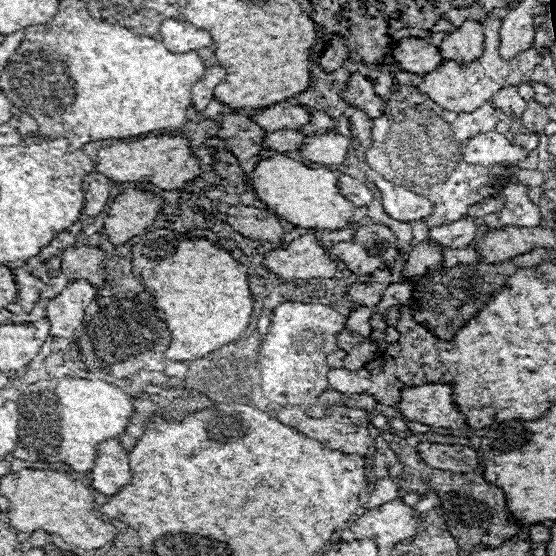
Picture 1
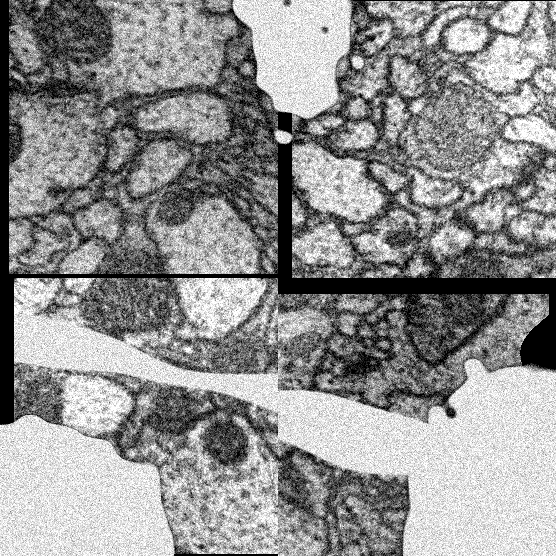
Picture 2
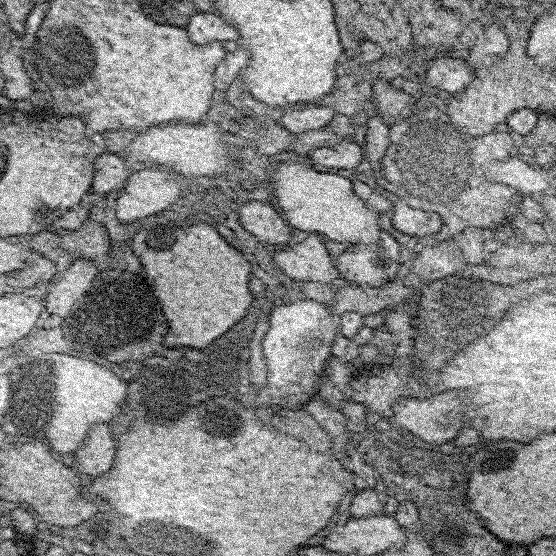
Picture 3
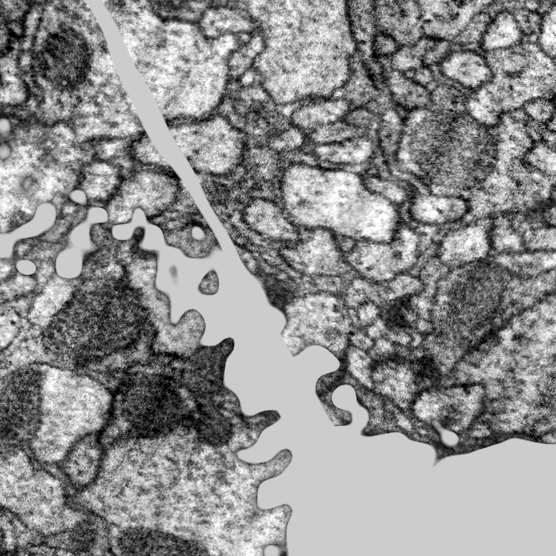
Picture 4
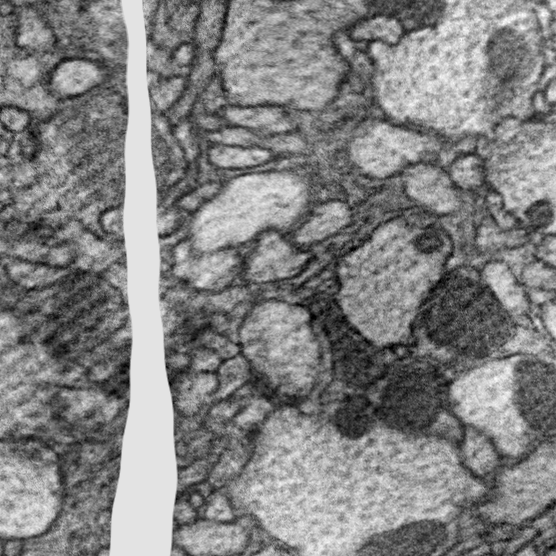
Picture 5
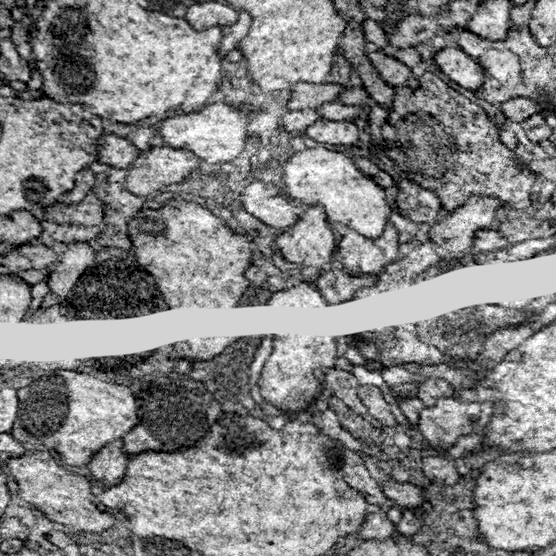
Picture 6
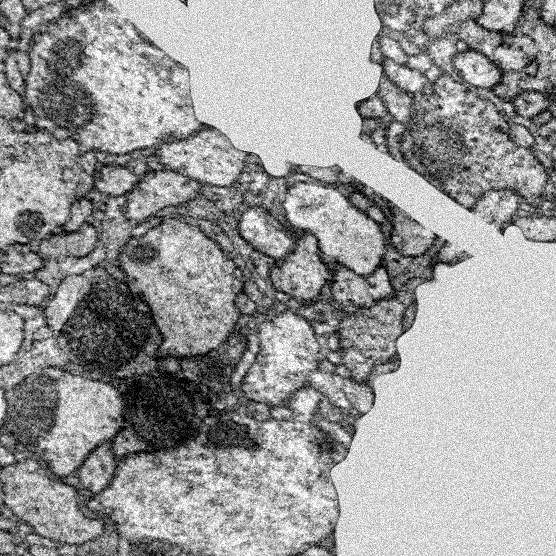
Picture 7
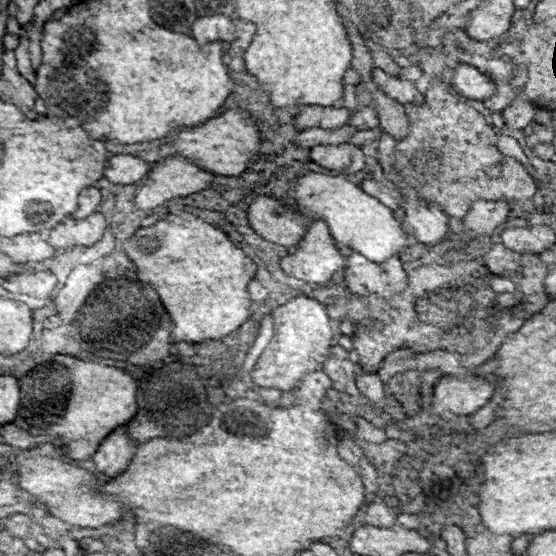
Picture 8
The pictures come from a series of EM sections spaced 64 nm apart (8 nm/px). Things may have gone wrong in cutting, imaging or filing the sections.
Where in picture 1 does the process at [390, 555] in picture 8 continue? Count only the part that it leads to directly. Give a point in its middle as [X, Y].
[394, 521]

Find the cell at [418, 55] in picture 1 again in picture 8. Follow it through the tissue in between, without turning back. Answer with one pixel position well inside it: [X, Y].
[470, 83]

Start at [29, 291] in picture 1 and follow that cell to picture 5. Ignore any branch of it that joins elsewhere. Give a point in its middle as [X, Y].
[536, 275]

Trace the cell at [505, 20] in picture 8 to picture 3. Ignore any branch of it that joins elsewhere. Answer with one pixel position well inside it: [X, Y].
[494, 43]

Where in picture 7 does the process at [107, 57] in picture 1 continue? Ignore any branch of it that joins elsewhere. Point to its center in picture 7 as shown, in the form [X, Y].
[93, 80]

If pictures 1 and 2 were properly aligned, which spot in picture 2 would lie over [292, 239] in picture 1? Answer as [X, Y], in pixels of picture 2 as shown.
[313, 224]

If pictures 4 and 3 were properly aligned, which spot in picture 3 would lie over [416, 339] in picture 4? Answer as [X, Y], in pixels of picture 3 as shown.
[403, 346]

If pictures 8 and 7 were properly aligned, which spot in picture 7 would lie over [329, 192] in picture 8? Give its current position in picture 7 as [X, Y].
[319, 204]

